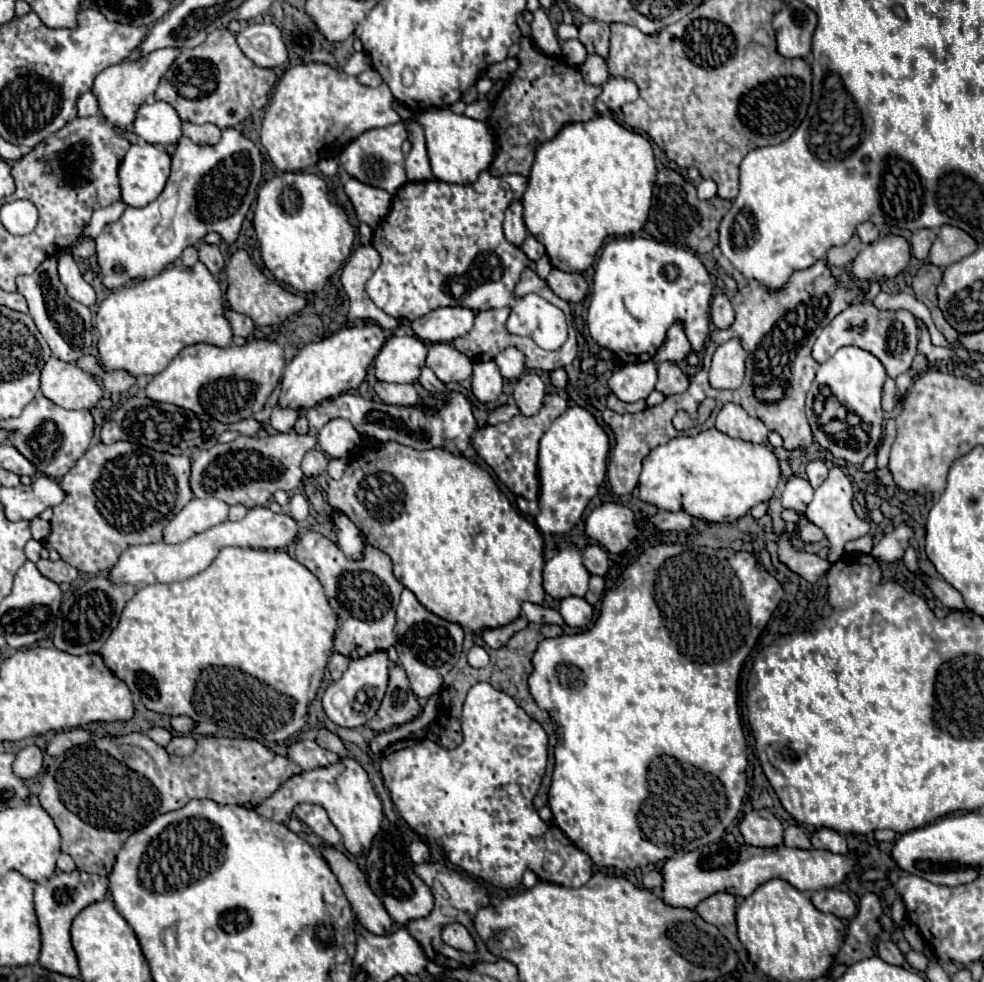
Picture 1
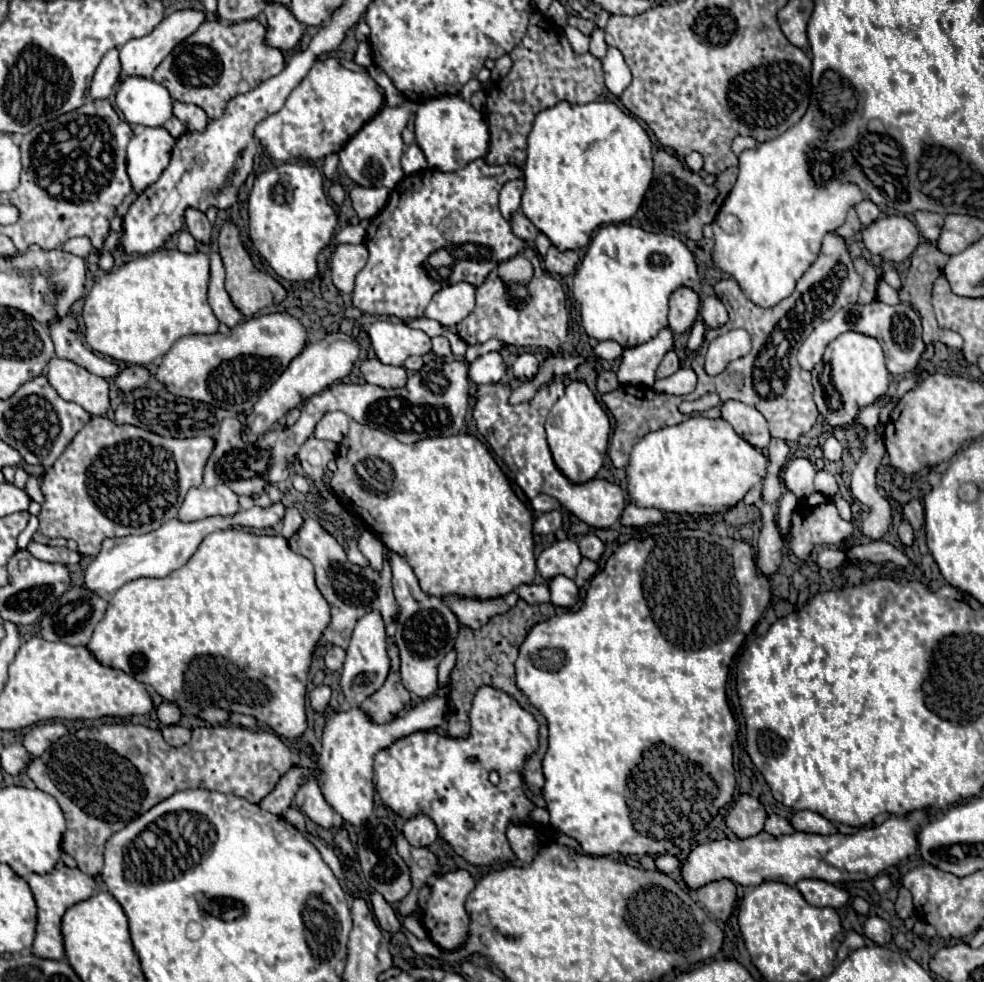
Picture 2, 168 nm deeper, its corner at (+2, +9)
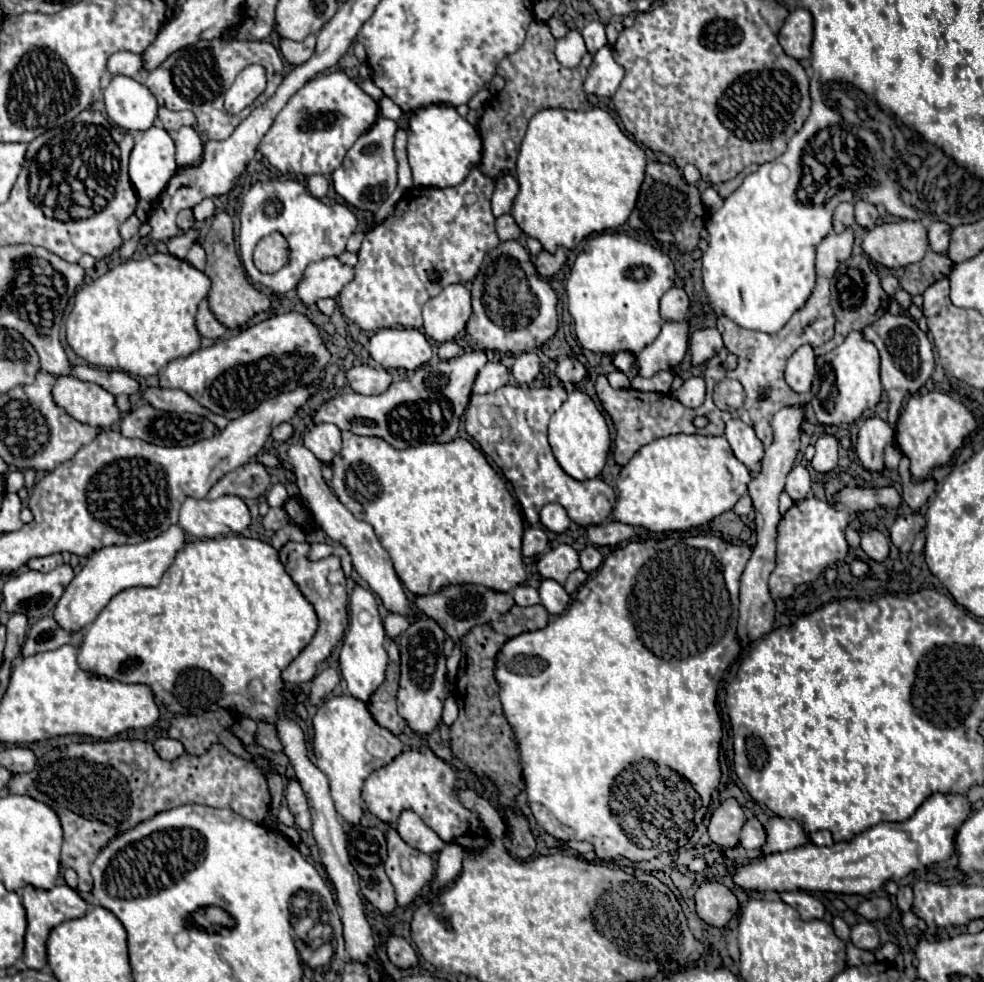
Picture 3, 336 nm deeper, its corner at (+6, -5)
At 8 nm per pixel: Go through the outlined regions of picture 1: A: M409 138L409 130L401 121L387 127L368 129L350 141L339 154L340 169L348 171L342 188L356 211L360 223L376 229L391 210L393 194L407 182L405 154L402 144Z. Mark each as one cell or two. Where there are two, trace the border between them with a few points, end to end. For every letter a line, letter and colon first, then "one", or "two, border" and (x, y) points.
A: two, border (346, 177), (352, 176), (365, 184), (383, 188), (392, 194)

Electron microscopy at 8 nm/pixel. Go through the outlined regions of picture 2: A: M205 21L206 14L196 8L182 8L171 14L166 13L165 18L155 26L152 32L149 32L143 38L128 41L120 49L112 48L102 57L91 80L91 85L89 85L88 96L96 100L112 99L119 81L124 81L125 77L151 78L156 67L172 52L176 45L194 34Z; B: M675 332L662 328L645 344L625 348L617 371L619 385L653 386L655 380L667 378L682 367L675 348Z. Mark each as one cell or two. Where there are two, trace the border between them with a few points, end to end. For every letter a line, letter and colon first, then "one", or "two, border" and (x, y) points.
A: two, border (119, 49), (120, 65), (119, 80)
B: two, border (673, 351), (669, 351), (657, 365), (654, 373), (656, 379)

